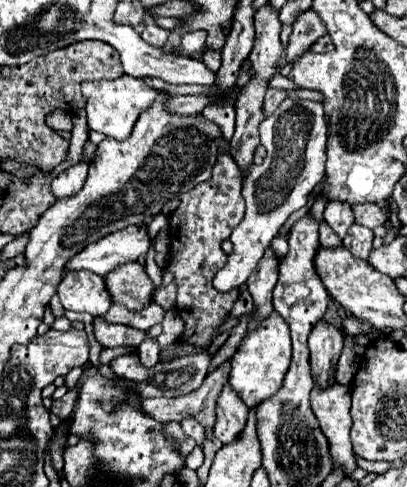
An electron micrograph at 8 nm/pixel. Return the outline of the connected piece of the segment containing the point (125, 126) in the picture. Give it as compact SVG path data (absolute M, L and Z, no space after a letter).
M123 74L117 80L85 82L81 84L81 88L83 88L83 96L87 98L85 110L87 110L89 128L95 132L103 132L105 136L115 140L125 140L131 134L141 112L145 112L145 108L151 108L153 100L159 96L155 88L149 88L143 84L143 80L127 76L127 74Z

